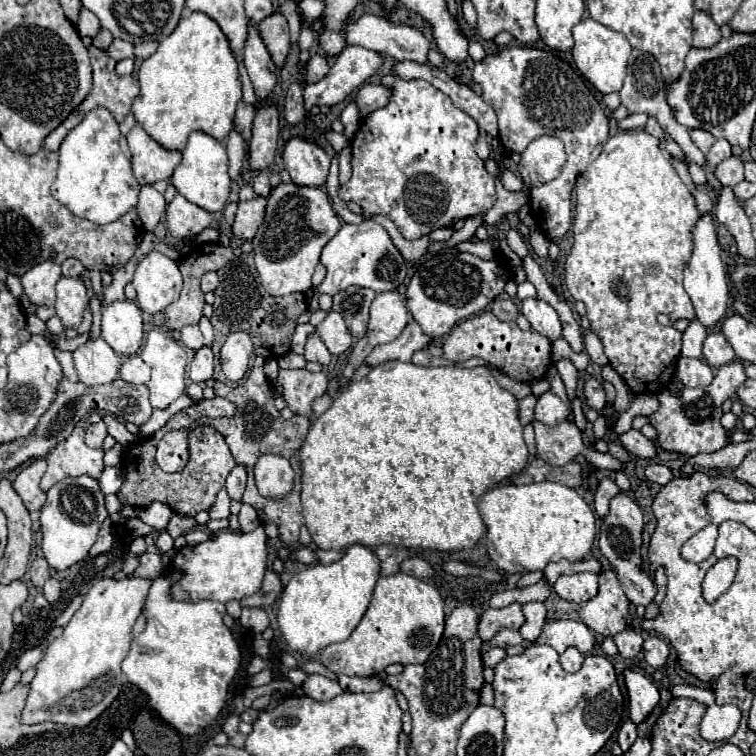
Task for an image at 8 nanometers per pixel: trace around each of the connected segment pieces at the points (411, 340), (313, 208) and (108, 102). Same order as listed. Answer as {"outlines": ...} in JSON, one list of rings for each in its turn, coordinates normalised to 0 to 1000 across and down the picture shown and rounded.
{"outlines":[[[[544,425],[533,440],[512,454],[512,456],[499,456],[491,470],[485,472],[485,480],[488,483],[501,483],[501,480],[509,480],[509,478],[517,478],[517,475],[528,475],[528,478],[544,478],[546,467],[554,464],[554,462],[565,462],[575,448],[565,440],[560,440],[557,430],[552,425]]],[[[369,242],[353,261],[351,292],[335,313],[337,351],[345,377],[361,393],[403,388],[411,382],[411,364],[422,348],[425,329],[448,306],[451,290],[438,274],[433,255],[422,247]]],[[[118,62],[118,75],[120,75],[120,86],[123,86],[123,118],[120,118],[120,123],[110,131],[110,136],[75,168],[75,171],[70,171],[65,179],[62,179],[62,184],[57,187],[57,194],[60,197],[65,197],[65,200],[75,200],[78,197],[78,192],[81,192],[81,187],[86,184],[86,179],[120,147],[120,144],[126,144],[126,142],[139,142],[139,144],[144,144],[147,149],[149,149],[149,155],[160,163],[165,155],[168,155],[168,149],[173,147],[173,139],[176,139],[176,131],[181,128],[181,123],[184,123],[184,110],[181,110],[181,104],[176,102],[176,99],[155,99],[152,97],[152,86],[155,86],[155,81],[152,78],[147,78],[139,67],[134,67],[134,65],[128,65],[128,62]]]]}

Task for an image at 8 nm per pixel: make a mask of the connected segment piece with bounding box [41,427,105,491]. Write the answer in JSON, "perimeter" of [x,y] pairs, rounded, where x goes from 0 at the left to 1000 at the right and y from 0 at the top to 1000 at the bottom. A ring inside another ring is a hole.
{"perimeter":[[[99,565],[97,573],[62,599],[62,623],[54,634],[54,647],[65,649],[83,631],[118,628],[131,634],[136,623],[136,594],[120,594],[110,583],[110,567]]]}

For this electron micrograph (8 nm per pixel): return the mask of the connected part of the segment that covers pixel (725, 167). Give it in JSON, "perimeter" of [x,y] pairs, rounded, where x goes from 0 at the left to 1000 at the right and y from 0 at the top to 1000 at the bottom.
{"perimeter":[[[967,205],[946,221],[946,234],[954,239],[954,245],[972,247],[978,239],[983,239],[983,213]]]}

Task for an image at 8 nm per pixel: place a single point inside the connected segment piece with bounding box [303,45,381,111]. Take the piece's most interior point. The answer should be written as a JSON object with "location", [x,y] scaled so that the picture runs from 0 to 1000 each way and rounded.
{"location":[470,85]}

